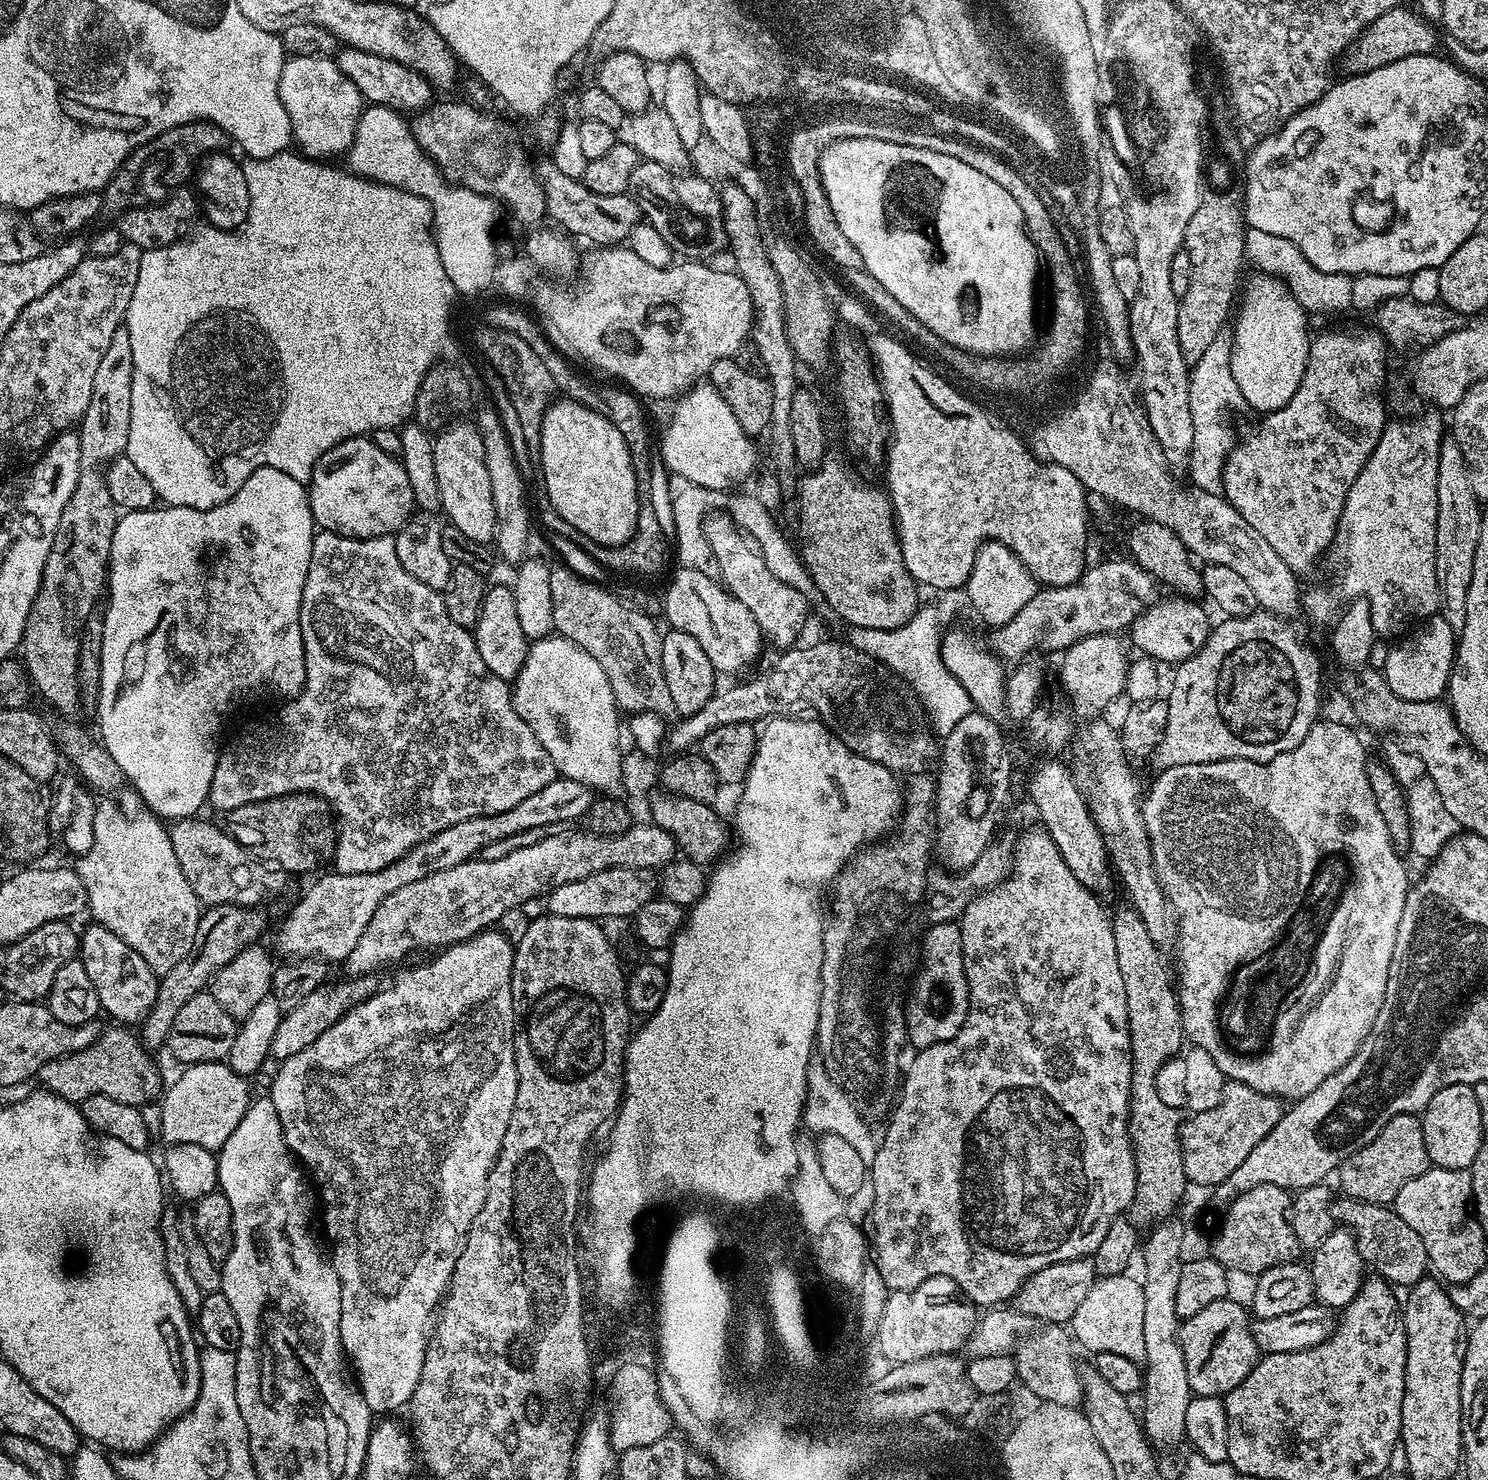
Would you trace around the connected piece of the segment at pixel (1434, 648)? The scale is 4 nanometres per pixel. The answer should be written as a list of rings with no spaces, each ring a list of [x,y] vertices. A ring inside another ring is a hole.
[[[1429,616],[1421,626],[1409,631],[1396,643],[1391,647],[1383,668],[1391,692],[1406,701],[1441,699],[1448,688],[1458,643],[1456,633],[1444,616]]]

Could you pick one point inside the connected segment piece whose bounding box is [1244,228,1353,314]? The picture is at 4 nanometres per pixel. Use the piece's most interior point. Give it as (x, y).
(1316, 290)

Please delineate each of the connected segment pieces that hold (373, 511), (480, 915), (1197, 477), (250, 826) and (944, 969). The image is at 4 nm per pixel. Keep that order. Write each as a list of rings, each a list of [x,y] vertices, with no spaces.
[[[372,438],[344,440],[338,446],[326,450],[326,454],[322,454],[319,462],[312,467],[312,478],[307,481],[306,487],[315,527],[339,536],[350,536],[354,540],[392,536],[399,532],[414,512],[410,478],[406,478],[403,464],[395,455],[384,453]]]
[[[572,830],[553,831],[530,846],[506,854],[506,858],[473,858],[418,882],[410,882],[410,886],[402,886],[402,890],[394,890],[394,894],[387,896],[378,910],[374,910],[374,918],[370,918],[366,930],[362,930],[358,946],[350,950],[346,961],[347,975],[376,974],[379,968],[419,948],[443,950],[471,940],[478,933],[499,925],[496,923],[519,904],[535,896],[543,897],[563,883],[587,878],[607,868],[628,868],[628,836],[596,836],[587,830],[568,831]]]
[[[1221,330],[1216,337],[1220,340],[1220,348],[1216,348],[1214,341],[1210,342],[1212,348],[1206,346],[1206,350],[1191,365],[1188,381],[1190,382],[1190,419],[1194,430],[1194,440],[1192,449],[1188,455],[1186,473],[1195,487],[1206,490],[1207,492],[1219,493],[1222,488],[1222,475],[1224,472],[1224,458],[1232,451],[1234,437],[1232,428],[1228,425],[1228,411],[1235,404],[1241,403],[1238,382],[1234,382],[1234,374],[1228,376],[1230,371],[1230,354],[1232,353],[1232,337],[1227,331]]]
[[[293,792],[291,796],[279,796],[273,800],[254,800],[246,806],[223,813],[222,827],[233,836],[242,847],[248,849],[257,860],[267,862],[285,873],[308,872],[319,866],[323,860],[331,861],[334,856],[336,833],[330,809],[321,796],[307,792]]]
[[[959,923],[933,924],[927,930],[922,936],[918,971],[906,1000],[908,1044],[916,1050],[954,1038],[962,1030],[968,1013],[968,983]]]

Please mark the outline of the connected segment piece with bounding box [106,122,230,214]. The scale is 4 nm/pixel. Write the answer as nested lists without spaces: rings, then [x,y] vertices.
[[[193,122],[191,124],[179,124],[170,130],[163,132],[161,136],[155,136],[149,144],[143,144],[141,148],[135,148],[133,152],[124,159],[124,164],[112,176],[106,189],[106,208],[115,214],[123,214],[133,206],[143,206],[149,202],[159,202],[166,197],[181,182],[193,175],[194,169],[200,161],[210,152],[227,149],[230,137],[222,131],[217,124],[211,122]]]

